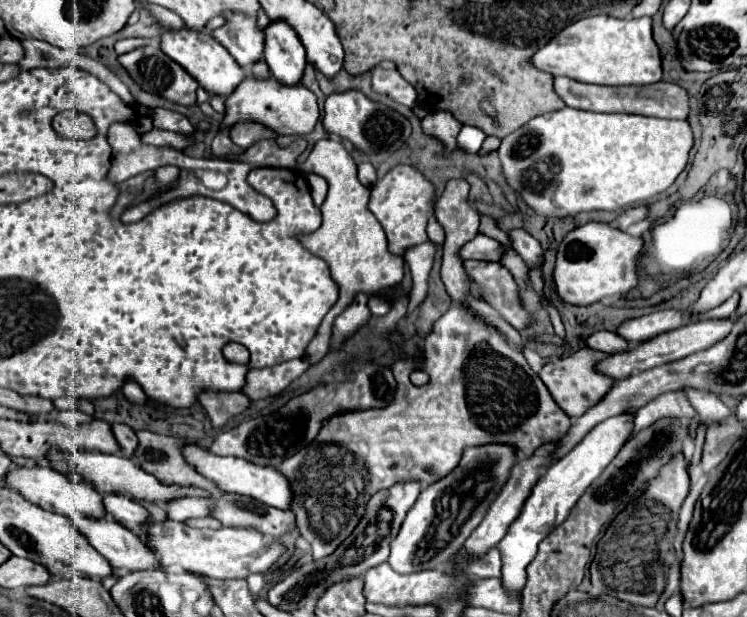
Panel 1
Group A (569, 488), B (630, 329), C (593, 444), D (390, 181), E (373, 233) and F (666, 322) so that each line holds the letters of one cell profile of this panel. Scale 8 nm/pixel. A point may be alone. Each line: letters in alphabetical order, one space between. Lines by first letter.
A C
B F
D
E

